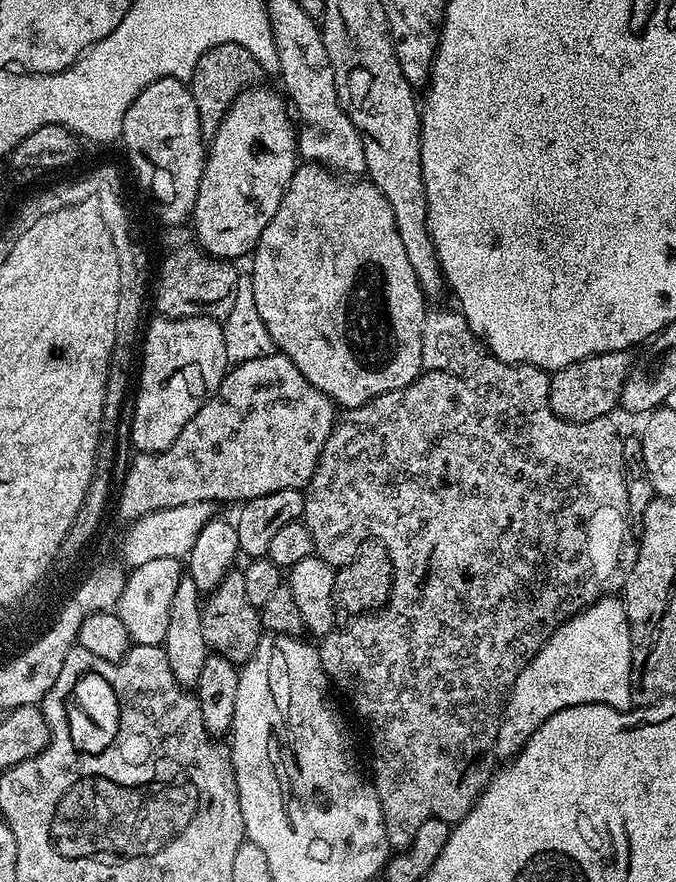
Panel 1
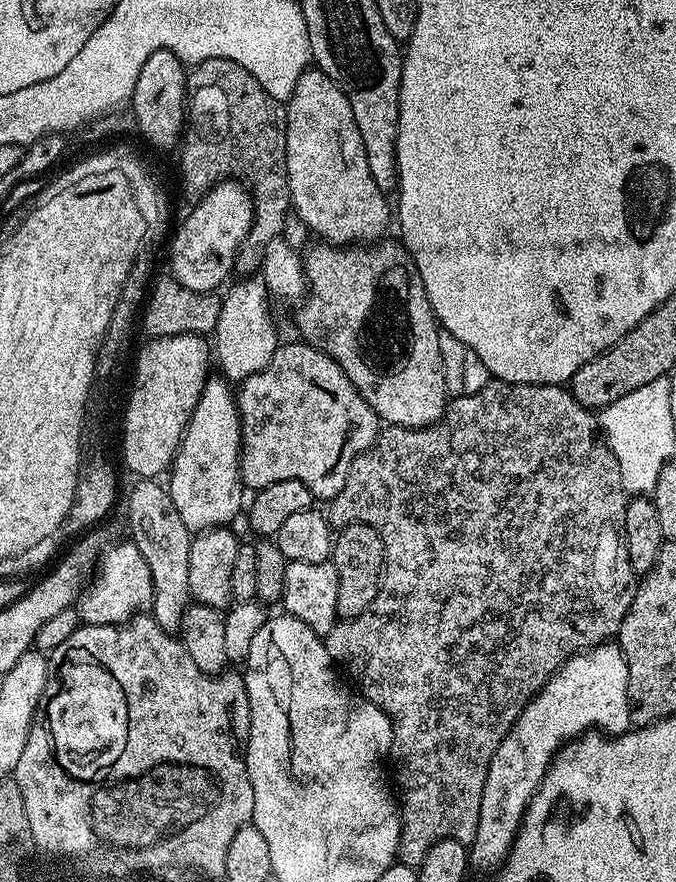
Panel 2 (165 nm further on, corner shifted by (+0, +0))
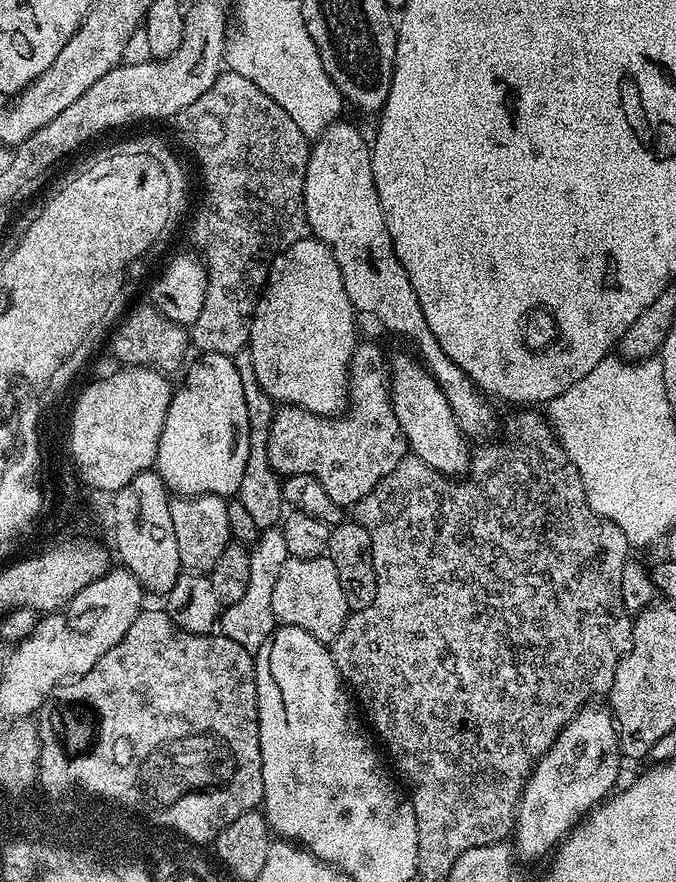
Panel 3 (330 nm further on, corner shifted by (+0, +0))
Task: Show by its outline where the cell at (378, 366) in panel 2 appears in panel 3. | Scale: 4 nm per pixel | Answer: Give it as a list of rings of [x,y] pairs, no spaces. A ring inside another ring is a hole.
[[[415,355],[391,357],[390,391],[392,393],[392,409],[398,414],[398,424],[406,434],[409,449],[443,476],[460,478],[472,466],[472,452],[467,448],[464,432],[454,418],[454,410],[450,410],[450,402],[446,402],[446,394],[438,386],[438,382],[428,373]]]

